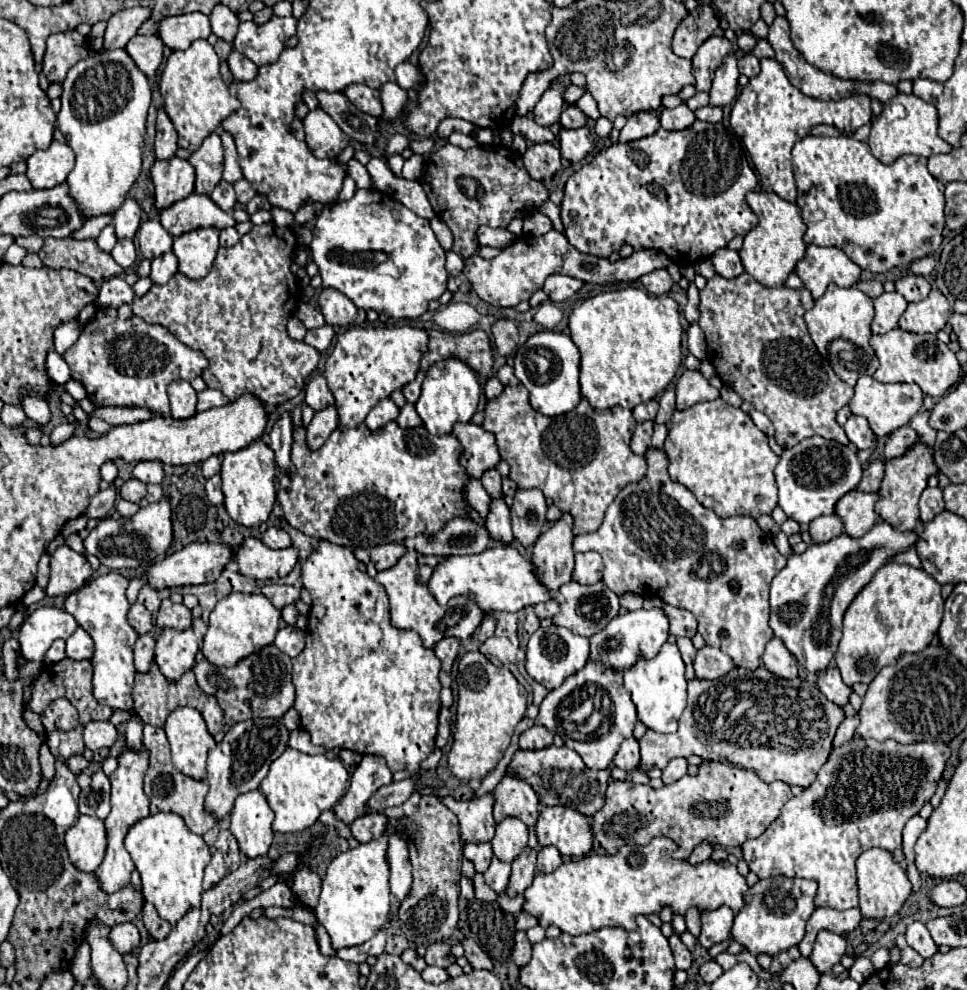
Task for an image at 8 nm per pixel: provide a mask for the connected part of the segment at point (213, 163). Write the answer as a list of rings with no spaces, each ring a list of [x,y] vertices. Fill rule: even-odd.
[[[215,132],[209,134],[203,140],[201,148],[191,154],[189,162],[197,172],[195,192],[209,194],[221,180],[221,172],[223,172],[223,144],[219,134]]]

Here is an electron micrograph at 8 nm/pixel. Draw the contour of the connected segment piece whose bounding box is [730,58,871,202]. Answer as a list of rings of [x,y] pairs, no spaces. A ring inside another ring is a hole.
[[[775,58],[761,60],[761,74],[751,78],[737,96],[731,108],[731,128],[743,140],[755,170],[759,172],[765,192],[775,192],[787,202],[795,202],[797,188],[791,170],[791,148],[797,140],[805,138],[817,124],[829,124],[851,136],[857,128],[871,120],[871,98],[865,94],[851,94],[841,100],[819,100],[795,88],[783,66]]]

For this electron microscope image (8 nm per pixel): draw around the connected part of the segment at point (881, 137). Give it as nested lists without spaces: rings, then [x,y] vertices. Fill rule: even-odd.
[[[899,92],[884,106],[881,116],[871,126],[871,134],[869,134],[871,154],[883,164],[891,164],[903,154],[915,154],[927,158],[933,154],[945,154],[951,150],[951,144],[939,138],[937,128],[939,128],[939,118],[937,118],[937,108],[933,104],[921,100],[915,94]]]

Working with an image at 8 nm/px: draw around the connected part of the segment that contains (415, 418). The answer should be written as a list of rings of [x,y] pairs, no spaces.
[[[405,404],[403,408],[401,408],[401,414],[399,414],[399,418],[397,418],[397,424],[399,426],[405,426],[405,428],[417,428],[417,426],[421,426],[423,422],[421,422],[421,418],[419,418],[419,414],[417,414],[417,410],[415,410],[415,404]]]

